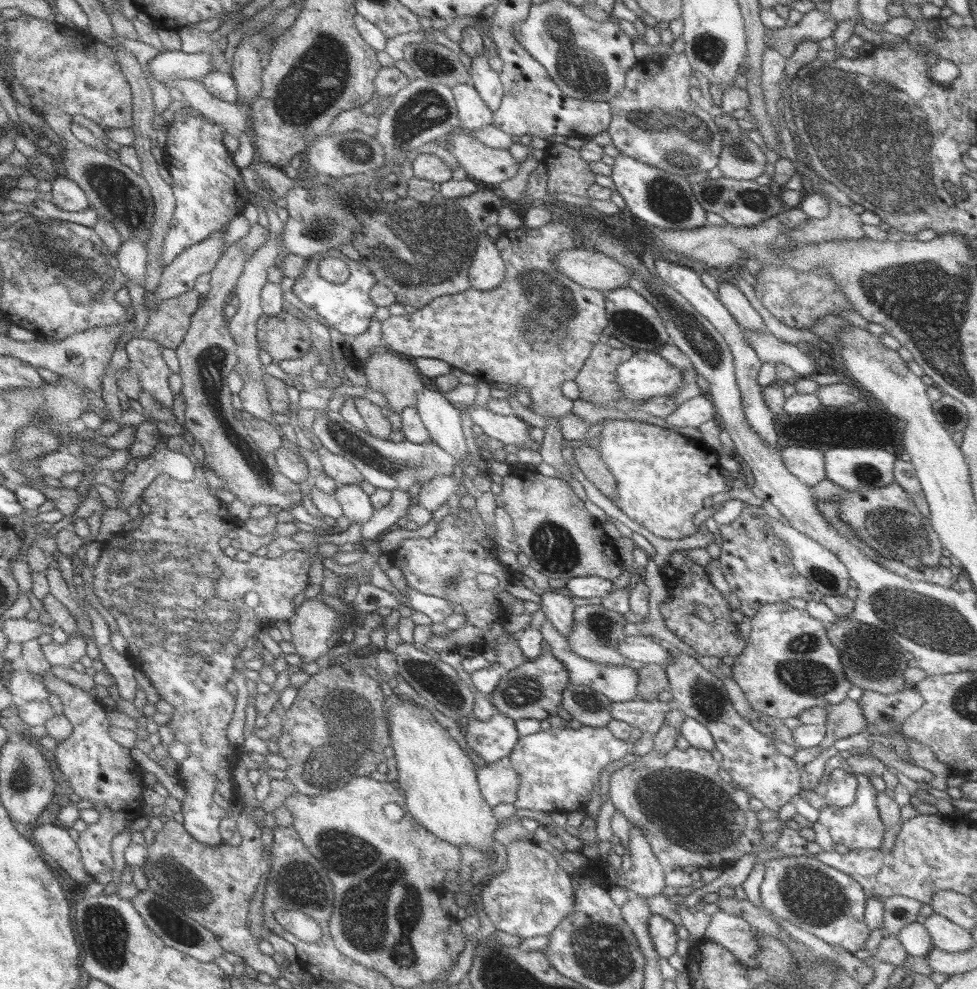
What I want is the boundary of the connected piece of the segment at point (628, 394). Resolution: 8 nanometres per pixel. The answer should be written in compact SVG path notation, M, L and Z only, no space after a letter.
M639 350L632 353L626 362L620 363L615 375L623 394L619 399L626 401L631 407L650 397L671 396L682 387L682 371L664 360L657 351Z

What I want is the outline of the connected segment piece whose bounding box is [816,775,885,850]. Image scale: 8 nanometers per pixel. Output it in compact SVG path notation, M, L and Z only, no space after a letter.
M857 776L857 791L855 801L842 808L833 806L820 807L819 819L831 834L831 840L836 844L842 844L849 850L854 849L880 849L884 838L885 826L883 825L877 807L877 793L867 776Z

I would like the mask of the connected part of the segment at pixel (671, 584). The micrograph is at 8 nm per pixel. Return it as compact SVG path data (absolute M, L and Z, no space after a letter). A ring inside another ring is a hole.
M674 551L667 559L662 572L663 582L669 596L672 597L668 603L662 603L660 606L665 625L684 644L690 646L702 657L714 656L722 659L726 656L733 656L736 658L744 651L746 640L743 639L738 624L732 620L732 608L727 599L711 583L706 568L694 563L692 559L684 555L683 551ZM699 605L710 609L715 617L714 623L708 624L700 619L697 614L694 614Z

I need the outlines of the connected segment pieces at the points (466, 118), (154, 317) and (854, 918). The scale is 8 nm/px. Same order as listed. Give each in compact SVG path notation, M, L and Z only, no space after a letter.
M457 84L453 91L457 98L459 115L462 119L462 129L482 130L490 126L493 121L493 112L480 98L479 92L469 84Z
M190 290L178 298L164 300L153 312L149 311L146 329L135 332L140 337L157 340L165 348L178 350L191 329L194 315L200 310L204 295Z
M792 856L777 857L764 861L765 873L759 886L761 908L770 912L774 917L782 917L785 921L792 922L802 930L819 938L819 942L832 947L842 947L850 953L863 949L866 940L870 938L871 930L864 922L864 913L868 896L863 888L849 874L826 866L816 857Z

